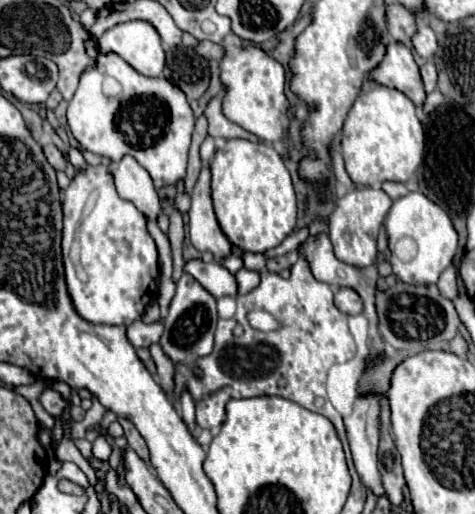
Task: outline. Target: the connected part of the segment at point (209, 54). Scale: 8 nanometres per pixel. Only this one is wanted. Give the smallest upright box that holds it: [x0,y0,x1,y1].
[196,41,222,59]

